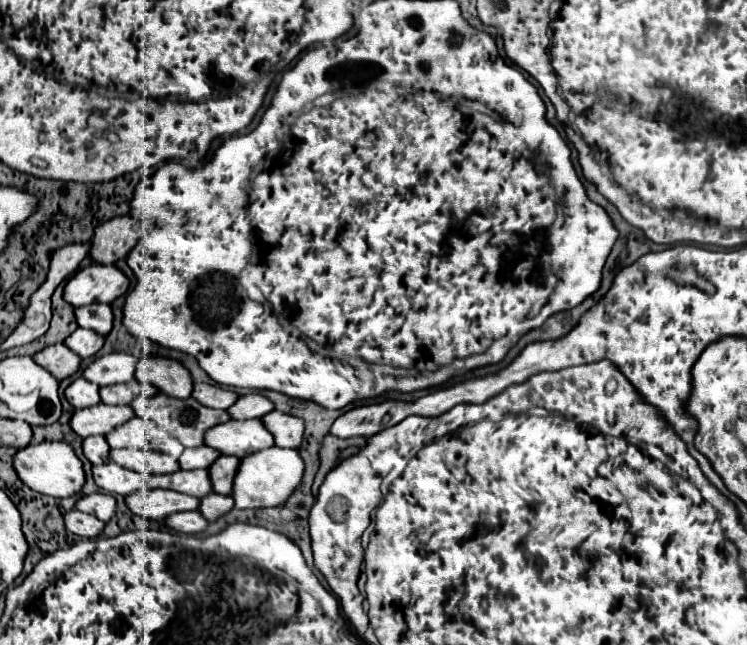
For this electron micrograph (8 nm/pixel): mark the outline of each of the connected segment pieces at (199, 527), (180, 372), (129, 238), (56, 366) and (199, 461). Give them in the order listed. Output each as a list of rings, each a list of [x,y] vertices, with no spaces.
[[[197,510],[193,512],[179,512],[179,514],[171,514],[165,524],[169,528],[173,528],[175,532],[181,532],[181,534],[199,534],[203,532],[209,522],[203,520],[203,514],[199,514]]]
[[[143,358],[137,362],[135,376],[139,382],[149,382],[173,398],[187,398],[193,390],[189,370],[173,358]]]
[[[131,216],[111,218],[95,228],[91,240],[91,258],[95,264],[115,264],[125,258],[139,242],[141,232],[137,230],[137,220]]]
[[[53,344],[43,348],[33,356],[33,360],[49,370],[57,380],[65,380],[71,374],[75,374],[81,368],[81,358],[73,350],[69,350],[65,344]]]
[[[199,446],[199,448],[185,448],[179,456],[179,466],[183,470],[195,470],[195,468],[209,468],[221,454],[211,446]]]

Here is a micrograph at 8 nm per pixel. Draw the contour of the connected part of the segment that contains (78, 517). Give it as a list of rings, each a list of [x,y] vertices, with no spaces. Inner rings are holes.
[[[71,510],[69,514],[65,514],[65,526],[69,532],[73,532],[77,536],[99,538],[105,528],[105,522],[101,522],[93,514],[83,514],[79,510]]]

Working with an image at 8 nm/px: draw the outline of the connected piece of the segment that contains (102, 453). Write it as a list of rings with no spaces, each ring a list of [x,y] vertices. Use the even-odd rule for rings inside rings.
[[[89,436],[89,438],[85,438],[83,440],[83,452],[85,452],[85,456],[89,458],[89,462],[93,466],[111,460],[109,458],[111,448],[109,448],[109,444],[107,444],[107,440],[103,436]]]

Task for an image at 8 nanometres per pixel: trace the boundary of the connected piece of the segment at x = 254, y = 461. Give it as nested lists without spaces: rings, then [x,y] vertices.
[[[267,448],[255,454],[249,454],[241,460],[239,470],[235,474],[233,500],[235,508],[267,508],[281,506],[301,484],[305,474],[305,462],[297,448]]]

